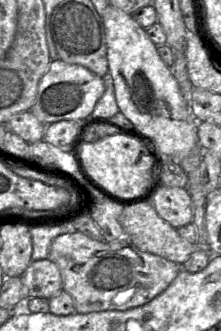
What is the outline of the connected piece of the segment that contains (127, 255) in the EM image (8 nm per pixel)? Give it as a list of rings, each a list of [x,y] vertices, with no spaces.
[[[70,231],[57,236],[51,243],[49,259],[58,266],[63,290],[71,295],[75,312],[80,314],[106,310],[123,311],[142,306],[165,291],[181,270],[180,264],[159,255],[142,251],[130,243],[98,241],[80,231]]]

